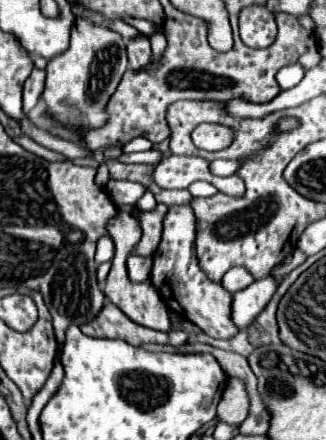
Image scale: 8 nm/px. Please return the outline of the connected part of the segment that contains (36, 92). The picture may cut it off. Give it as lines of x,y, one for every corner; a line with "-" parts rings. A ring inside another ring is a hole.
34,68
32,74
28,76
28,80
23,84
23,110
28,112
30,108
34,108
34,104
38,102
40,94
44,92
44,78
46,78
46,70

